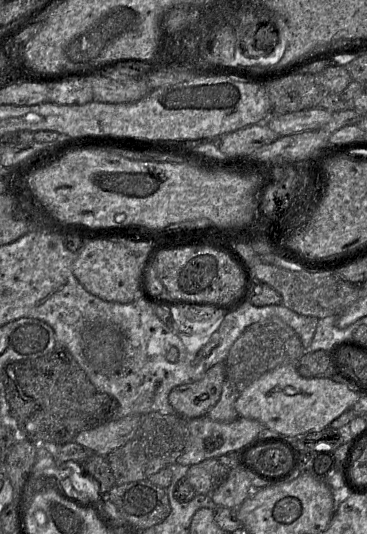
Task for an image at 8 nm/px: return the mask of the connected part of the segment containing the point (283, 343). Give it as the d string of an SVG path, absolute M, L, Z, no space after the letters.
M278 317L249 325L230 348L224 362L226 376L220 398L206 416L216 422L233 422L238 418L235 402L249 384L281 365L297 364L305 352L297 333Z

